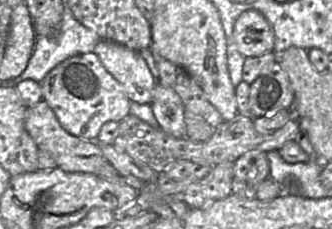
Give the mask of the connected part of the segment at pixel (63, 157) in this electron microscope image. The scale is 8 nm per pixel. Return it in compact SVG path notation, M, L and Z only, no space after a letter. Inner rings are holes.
M45 100L27 108L25 128L38 148L50 154L58 167L67 172L84 172L99 175L100 168L108 161L96 141L86 141L67 132Z

